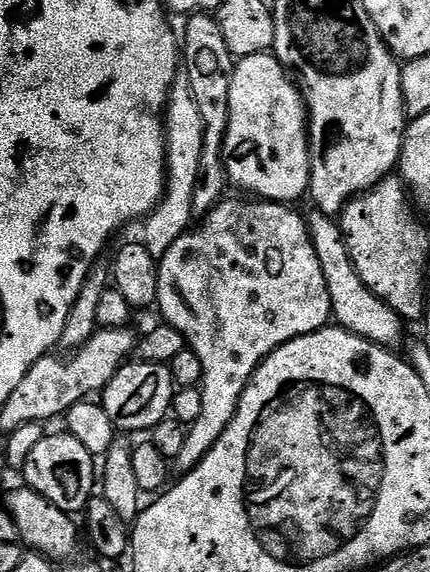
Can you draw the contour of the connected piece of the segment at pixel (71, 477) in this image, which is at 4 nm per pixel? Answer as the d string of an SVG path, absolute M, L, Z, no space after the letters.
M49 433L42 440L38 440L34 452L30 452L30 457L26 459L22 471L23 485L38 492L38 496L54 504L54 508L76 516L88 506L88 501L94 497L95 490L92 489L95 486L97 489L98 486L98 466L92 462L95 462L94 455L86 452L86 447L79 440L74 440L72 434Z

